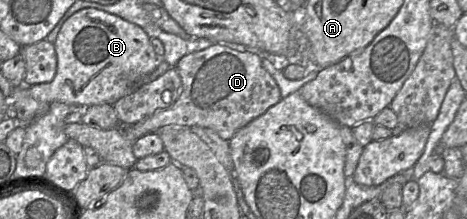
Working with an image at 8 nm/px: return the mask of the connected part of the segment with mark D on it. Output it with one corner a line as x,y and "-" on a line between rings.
213,43
208,48
189,52
175,67
182,81
182,92
178,100
138,123
120,124
117,127
131,142
172,125
210,128
229,141
238,130
282,99
280,89
264,69
261,57
231,49
222,43

